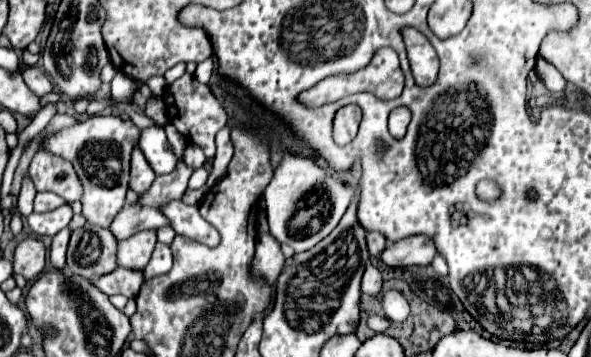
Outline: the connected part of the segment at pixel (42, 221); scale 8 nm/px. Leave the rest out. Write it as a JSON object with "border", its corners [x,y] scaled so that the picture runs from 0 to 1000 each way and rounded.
{"border":[[[112,571],[95,588],[85,588],[85,594],[71,594],[71,599],[54,594],[47,605],[47,627],[64,661],[91,661],[105,639],[112,639],[118,616],[122,616],[122,588]]]}

